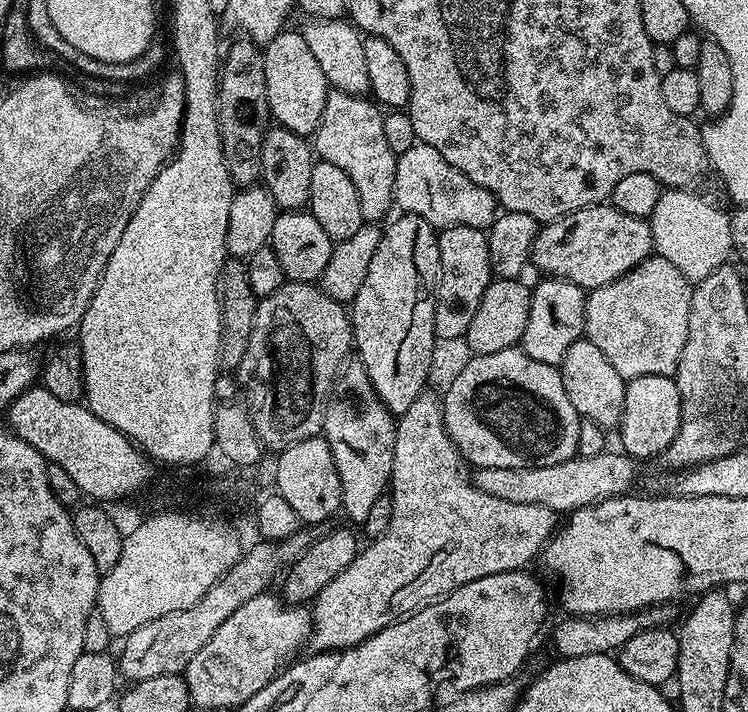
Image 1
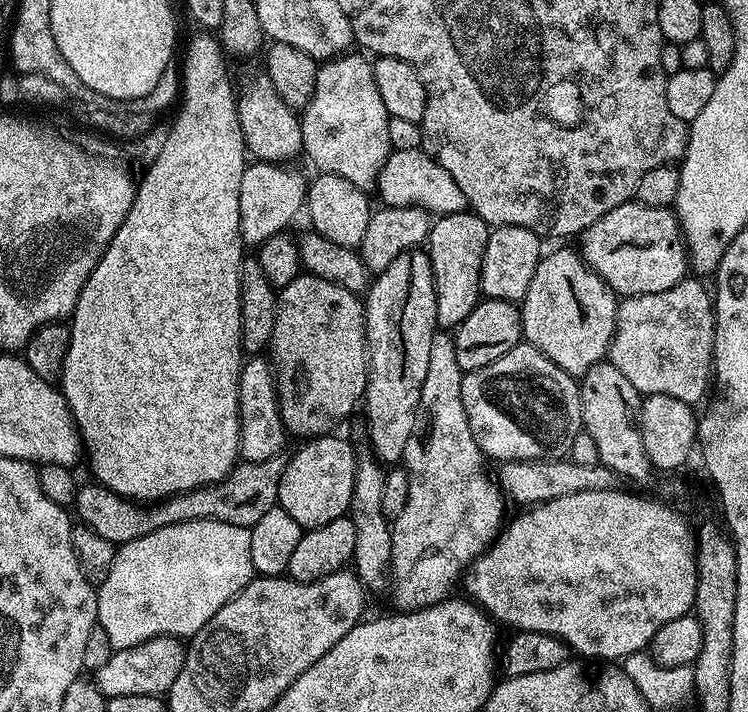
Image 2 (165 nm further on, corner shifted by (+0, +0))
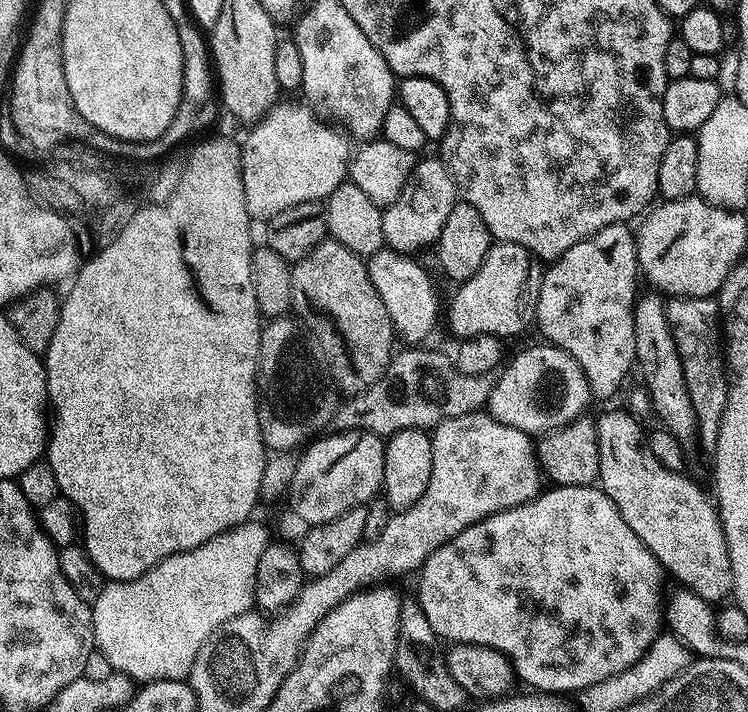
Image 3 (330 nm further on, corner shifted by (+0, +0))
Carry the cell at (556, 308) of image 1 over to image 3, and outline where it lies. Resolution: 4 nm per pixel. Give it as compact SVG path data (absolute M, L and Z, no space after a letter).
M627 223L611 224L598 230L590 238L570 246L566 254L551 261L543 269L540 277L540 293L536 303L535 327L545 341L556 348L566 350L574 362L584 372L588 380L588 390L593 397L608 400L624 384L628 371L633 371L636 364L634 346L635 306L638 299L636 292L638 269L636 267L636 242L634 232Z

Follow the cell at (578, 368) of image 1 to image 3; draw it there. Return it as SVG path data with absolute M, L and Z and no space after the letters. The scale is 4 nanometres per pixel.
M612 408L609 412L604 412L600 417L595 417L594 423L596 425L596 437L598 438L598 466L600 467L600 474L598 477L598 487L608 495L614 502L614 506L618 506L618 510L622 514L622 518L626 522L626 526L630 526L630 530L634 530L634 534L638 534L638 538L642 538L642 542L654 554L654 558L658 561L661 568L669 577L672 576L680 583L687 591L694 593L698 598L708 601L709 605L716 606L721 602L719 600L729 599L732 592L732 571L730 570L730 558L728 557L728 547L726 546L726 538L724 537L724 527L720 525L719 511L708 496L695 484L694 481L688 477L684 472L675 472L674 470L666 470L666 466L662 466L662 462L658 462L658 458L654 458L652 451L648 449L646 443L646 432L640 429L640 424L628 412L623 412L620 408Z

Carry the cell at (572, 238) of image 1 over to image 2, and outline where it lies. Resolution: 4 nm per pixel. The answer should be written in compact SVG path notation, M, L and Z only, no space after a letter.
M629 202L610 210L594 226L582 233L582 255L605 282L611 286L617 297L627 298L642 294L658 294L679 284L690 272L688 245L680 227L680 217L672 208L655 208L639 202Z

